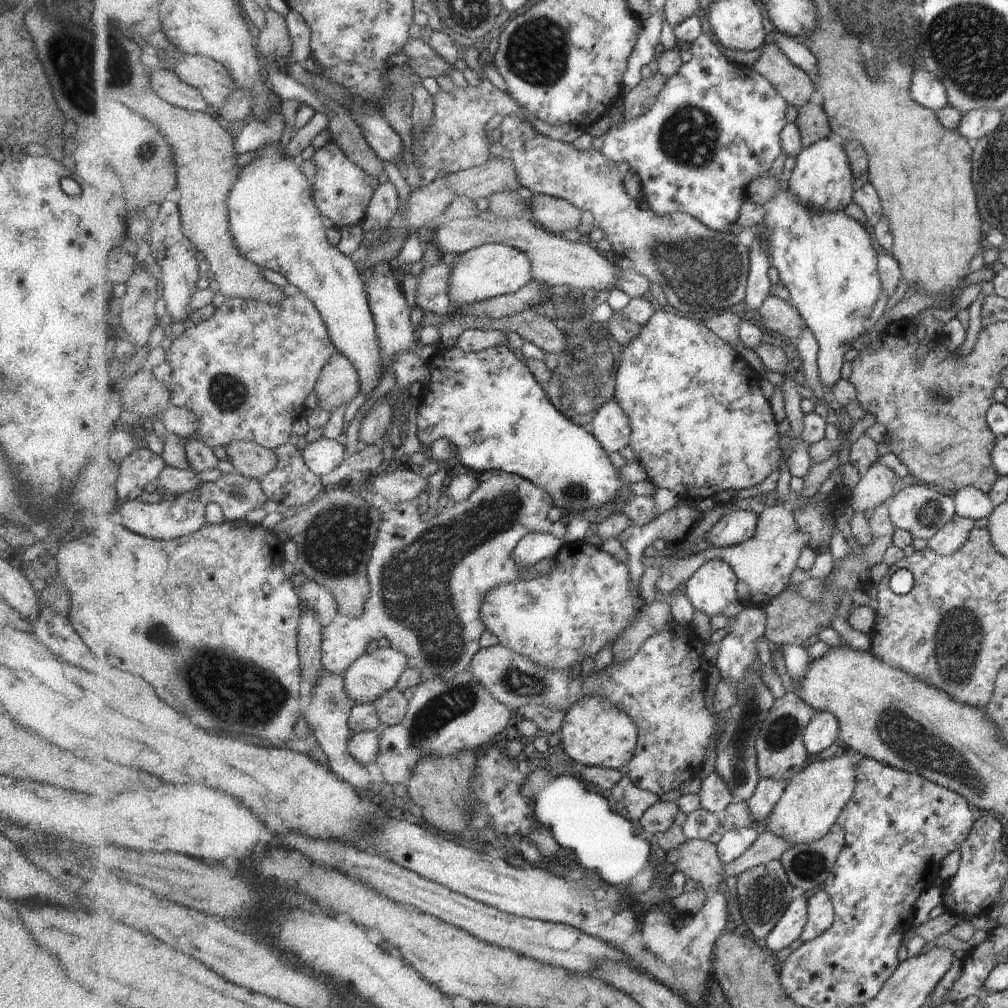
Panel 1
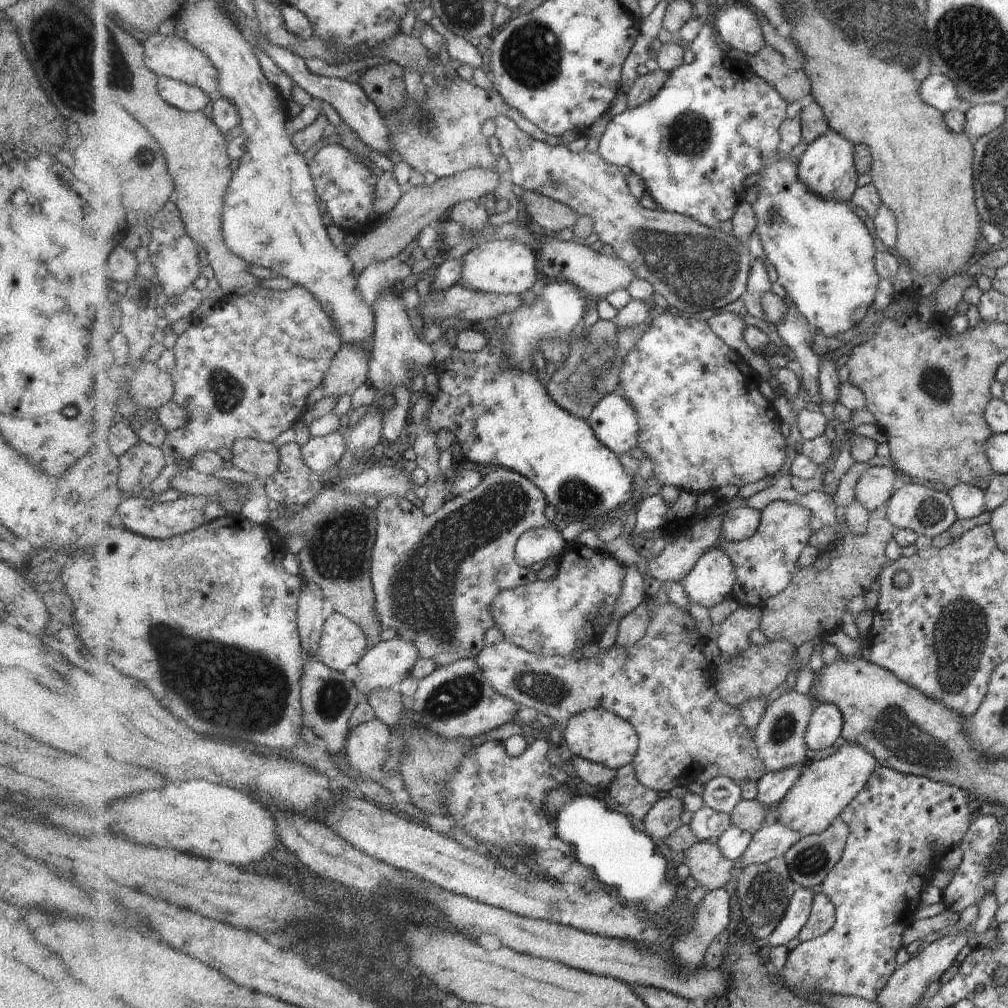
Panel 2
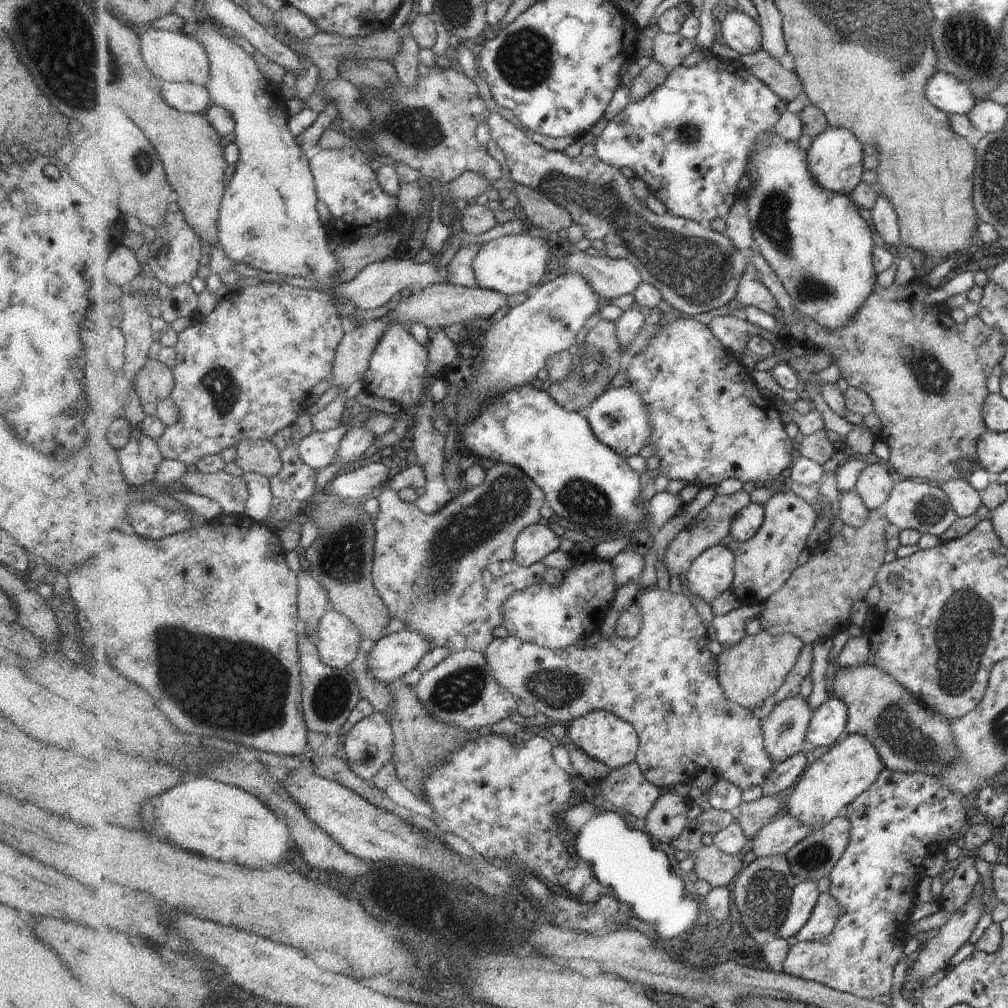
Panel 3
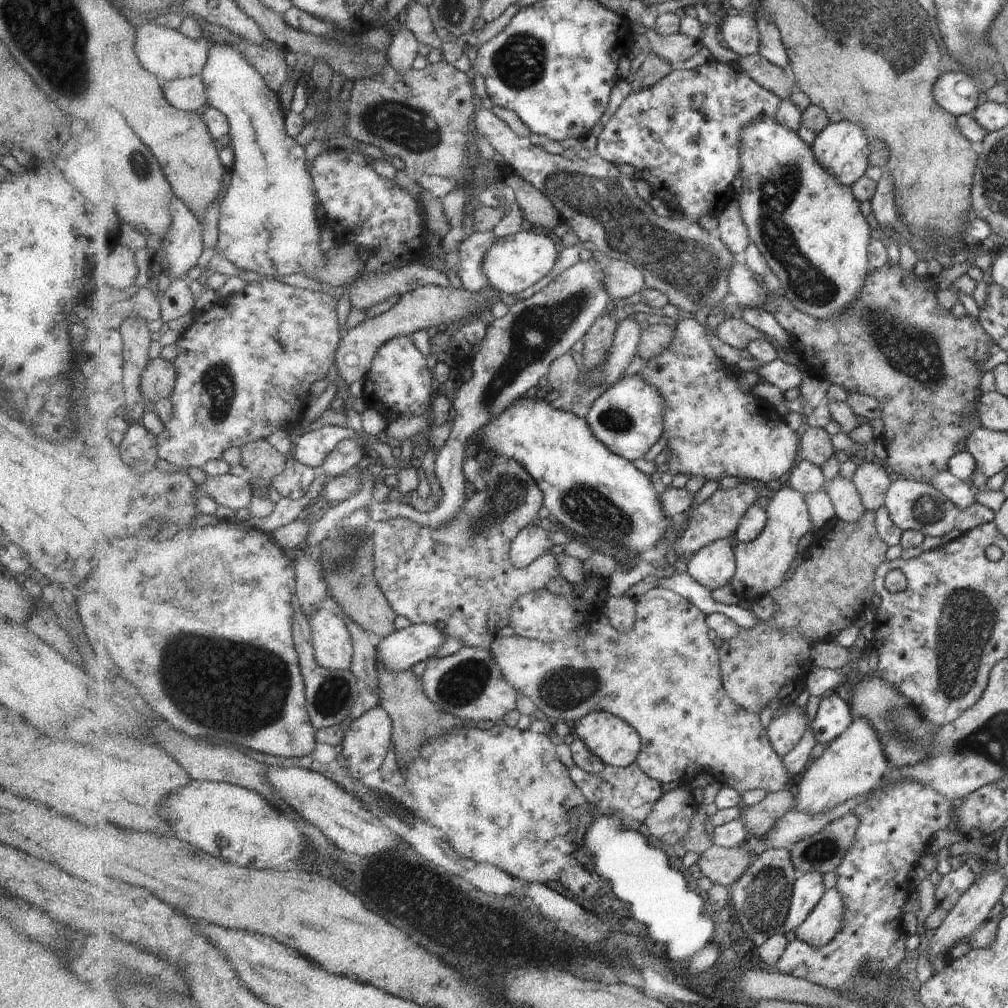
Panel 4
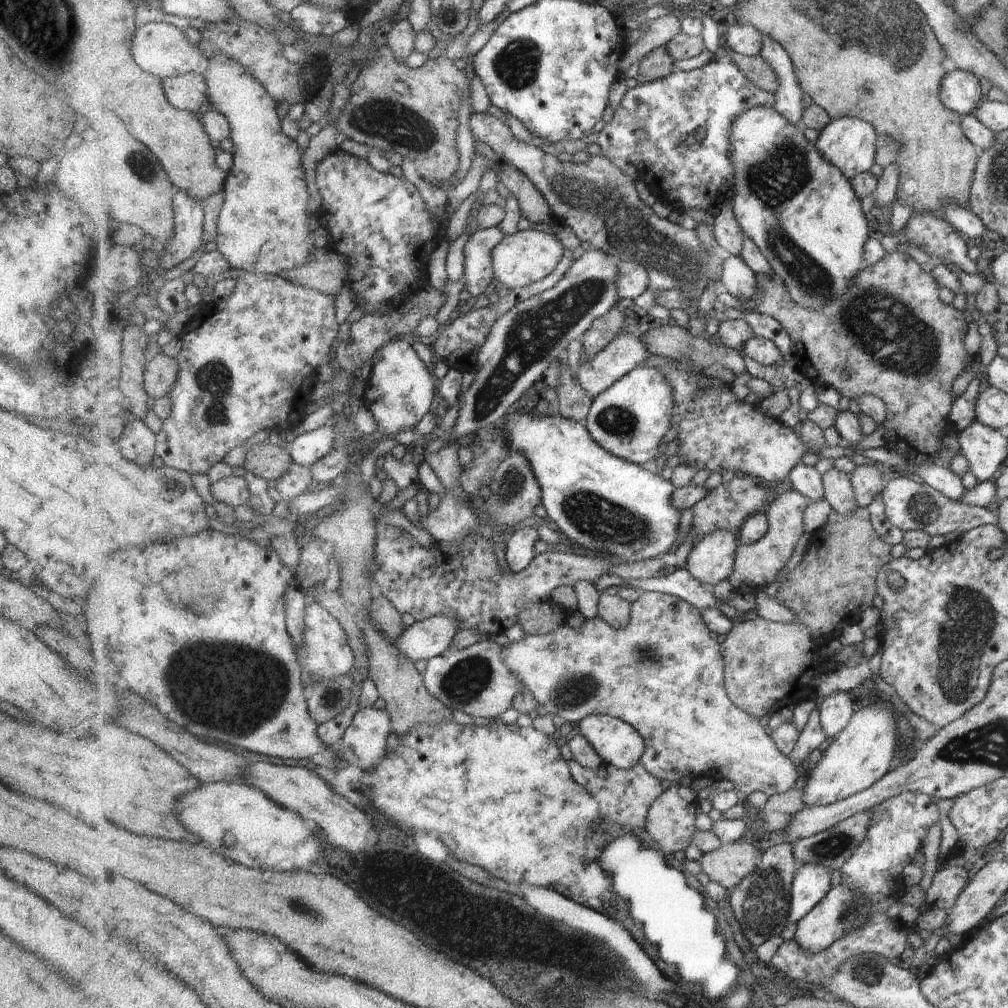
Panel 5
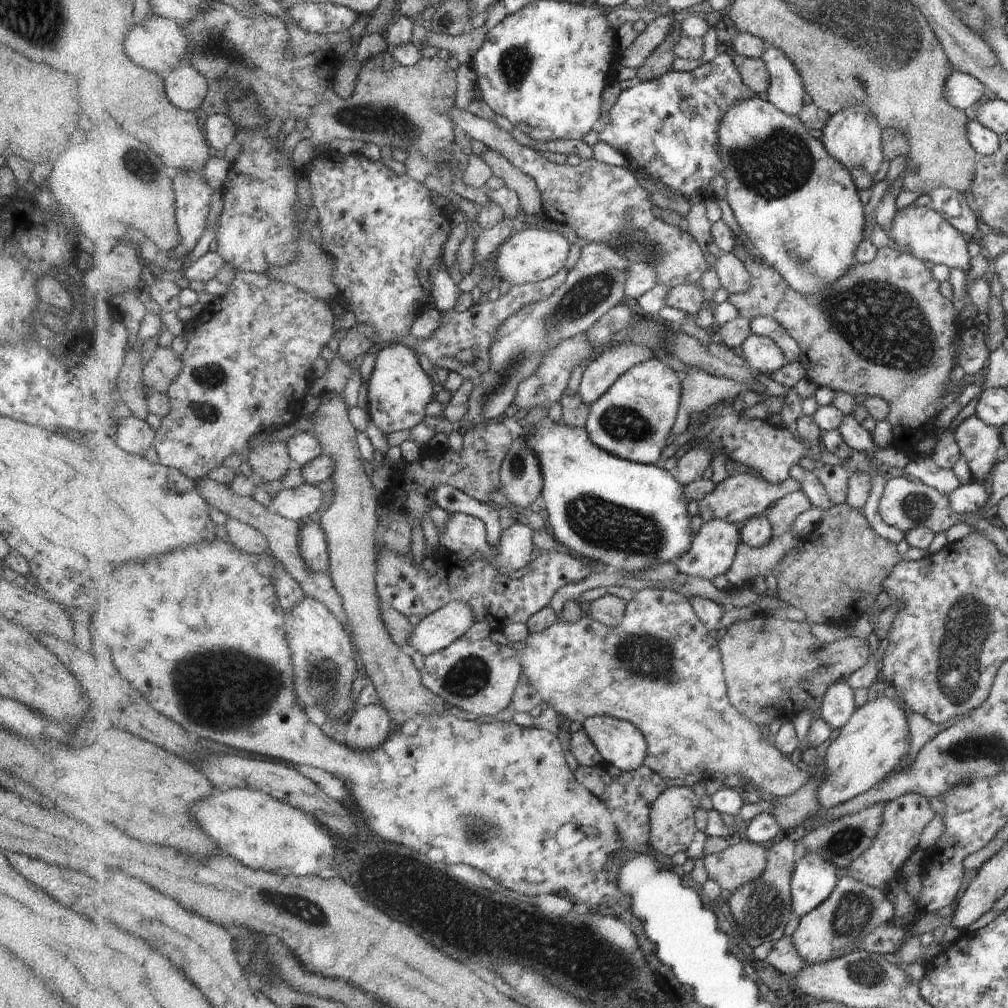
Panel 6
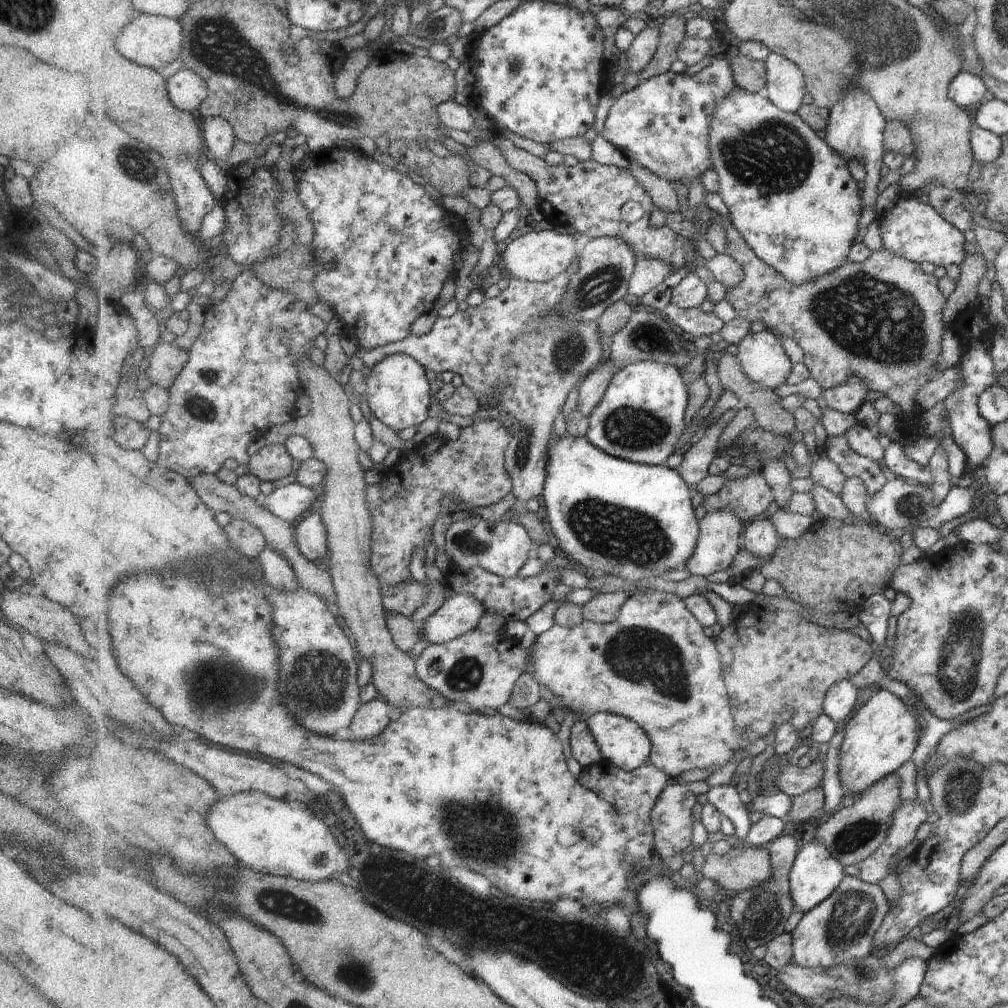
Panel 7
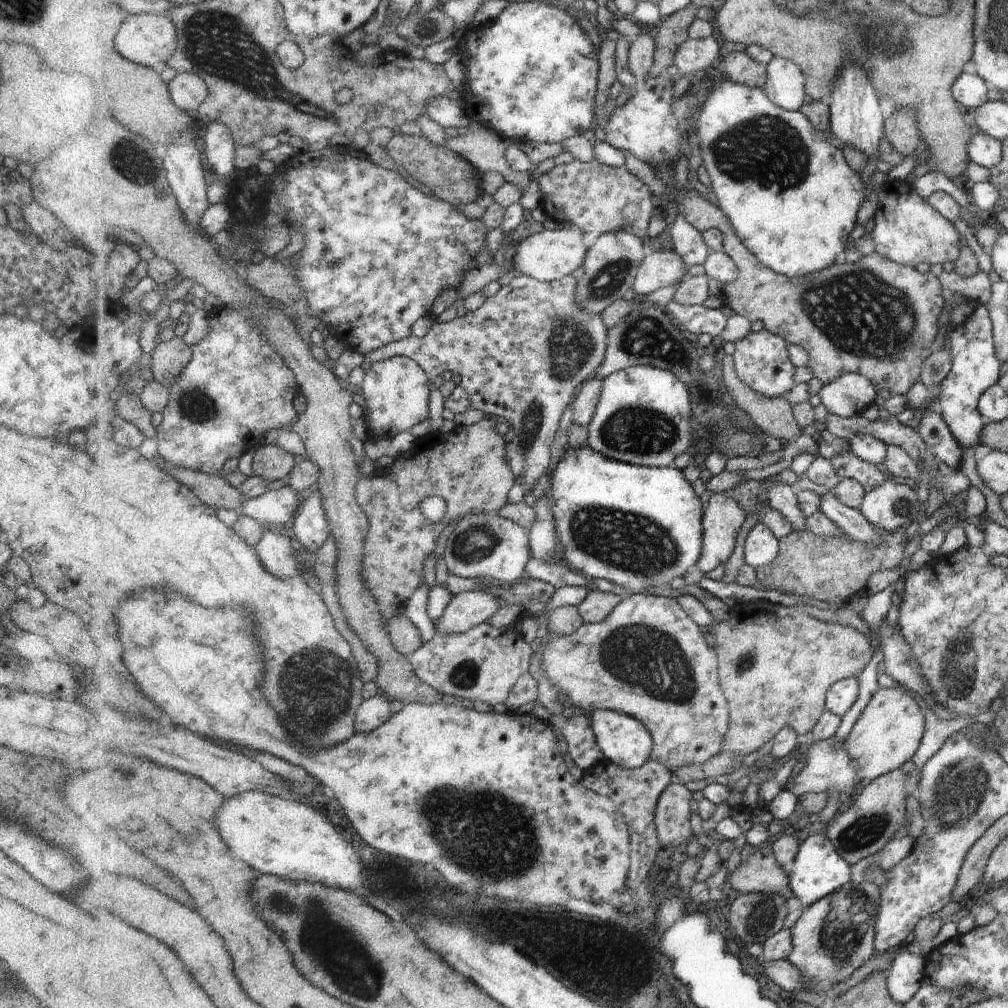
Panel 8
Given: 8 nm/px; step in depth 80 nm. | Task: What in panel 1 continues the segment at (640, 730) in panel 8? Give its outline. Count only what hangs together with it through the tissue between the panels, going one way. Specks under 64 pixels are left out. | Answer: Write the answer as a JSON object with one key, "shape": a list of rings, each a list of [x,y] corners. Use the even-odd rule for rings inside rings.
{"shape":[[[587,695],[566,712],[560,733],[561,752],[575,763],[604,769],[624,768],[634,758],[638,746],[639,729],[627,711],[617,708],[609,699],[601,695]]]}

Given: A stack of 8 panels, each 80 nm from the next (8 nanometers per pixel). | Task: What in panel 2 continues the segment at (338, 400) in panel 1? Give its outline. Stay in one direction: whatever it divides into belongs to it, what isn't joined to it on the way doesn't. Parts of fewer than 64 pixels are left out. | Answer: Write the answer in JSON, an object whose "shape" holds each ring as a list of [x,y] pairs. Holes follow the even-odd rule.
{"shape":[[[343,343],[338,354],[333,359],[332,367],[326,372],[323,379],[322,388],[325,396],[345,396],[347,392],[355,392],[359,386],[368,384],[370,371],[369,356],[371,356],[371,346],[365,349],[358,349]]]}

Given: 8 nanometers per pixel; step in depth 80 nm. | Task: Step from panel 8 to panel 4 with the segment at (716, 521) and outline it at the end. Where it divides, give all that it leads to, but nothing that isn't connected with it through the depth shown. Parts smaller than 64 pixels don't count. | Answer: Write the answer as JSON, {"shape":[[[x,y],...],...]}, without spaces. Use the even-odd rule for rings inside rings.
{"shape":[[[734,538],[709,543],[687,564],[687,572],[709,590],[730,584],[737,571]]]}

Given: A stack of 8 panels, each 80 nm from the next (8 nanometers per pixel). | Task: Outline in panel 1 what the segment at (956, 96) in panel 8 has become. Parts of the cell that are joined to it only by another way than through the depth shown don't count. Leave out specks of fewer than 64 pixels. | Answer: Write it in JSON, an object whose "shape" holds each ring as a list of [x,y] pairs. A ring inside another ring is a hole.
{"shape":[[[924,68],[914,72],[913,80],[909,84],[909,93],[917,104],[934,112],[948,106],[943,82]]]}

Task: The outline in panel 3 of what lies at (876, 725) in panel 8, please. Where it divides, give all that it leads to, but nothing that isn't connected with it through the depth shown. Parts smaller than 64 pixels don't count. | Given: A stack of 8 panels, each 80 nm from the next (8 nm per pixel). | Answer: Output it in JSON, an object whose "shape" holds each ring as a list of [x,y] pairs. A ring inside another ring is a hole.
{"shape":[[[863,733],[846,734],[824,755],[811,760],[796,787],[786,795],[787,806],[784,811],[815,831],[821,830],[873,785],[885,768],[883,759],[869,737]]]}

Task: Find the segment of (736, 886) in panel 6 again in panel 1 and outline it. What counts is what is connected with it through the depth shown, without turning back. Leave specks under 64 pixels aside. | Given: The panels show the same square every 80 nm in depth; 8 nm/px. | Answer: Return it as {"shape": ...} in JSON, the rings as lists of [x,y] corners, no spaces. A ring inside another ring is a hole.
{"shape":[[[689,839],[681,848],[668,852],[667,860],[675,863],[675,872],[700,882],[706,892],[716,892],[724,880],[726,864],[719,856],[717,845],[707,840]]]}

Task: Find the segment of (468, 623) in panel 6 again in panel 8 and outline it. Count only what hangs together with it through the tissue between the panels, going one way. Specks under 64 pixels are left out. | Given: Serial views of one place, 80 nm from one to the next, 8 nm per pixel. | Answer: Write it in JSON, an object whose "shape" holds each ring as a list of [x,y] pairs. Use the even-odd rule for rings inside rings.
{"shape":[[[484,591],[462,592],[452,596],[434,629],[449,635],[467,633],[492,618],[500,603]]]}

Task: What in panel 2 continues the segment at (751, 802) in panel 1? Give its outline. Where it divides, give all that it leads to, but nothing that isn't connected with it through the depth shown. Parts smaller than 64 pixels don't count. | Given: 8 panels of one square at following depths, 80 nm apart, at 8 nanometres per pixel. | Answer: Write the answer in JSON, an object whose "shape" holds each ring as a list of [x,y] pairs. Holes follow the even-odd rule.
{"shape":[[[798,765],[786,771],[766,773],[763,778],[758,780],[756,801],[774,809],[787,796],[789,790],[795,786],[801,774],[800,768],[801,766]]]}

